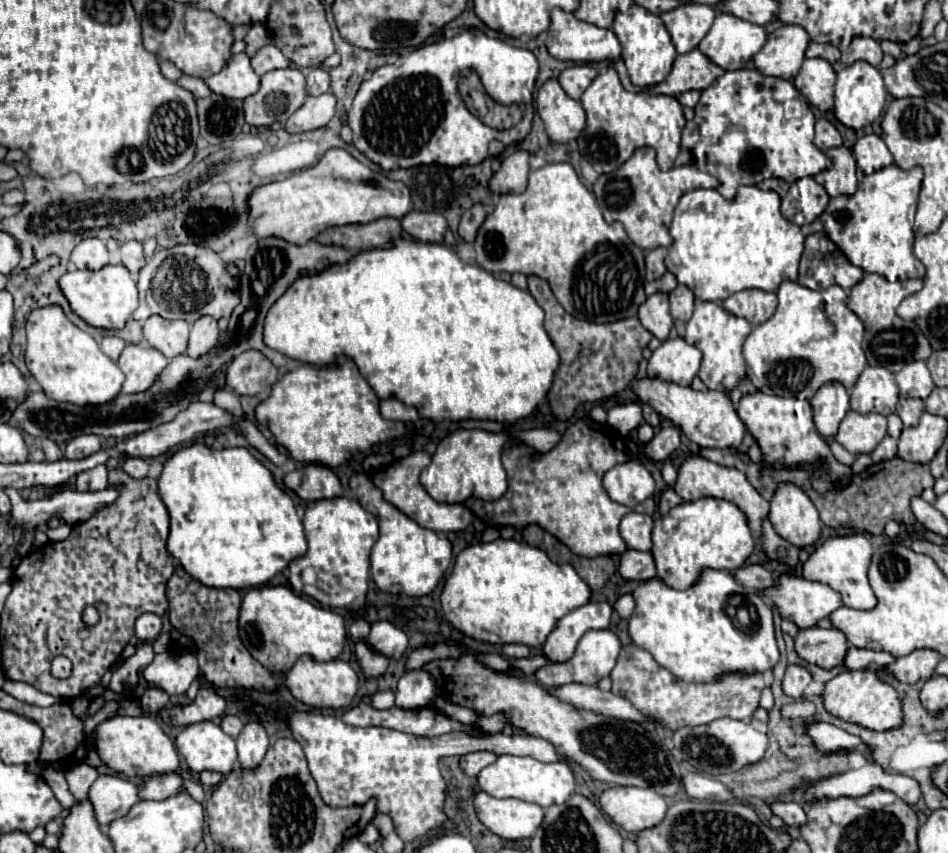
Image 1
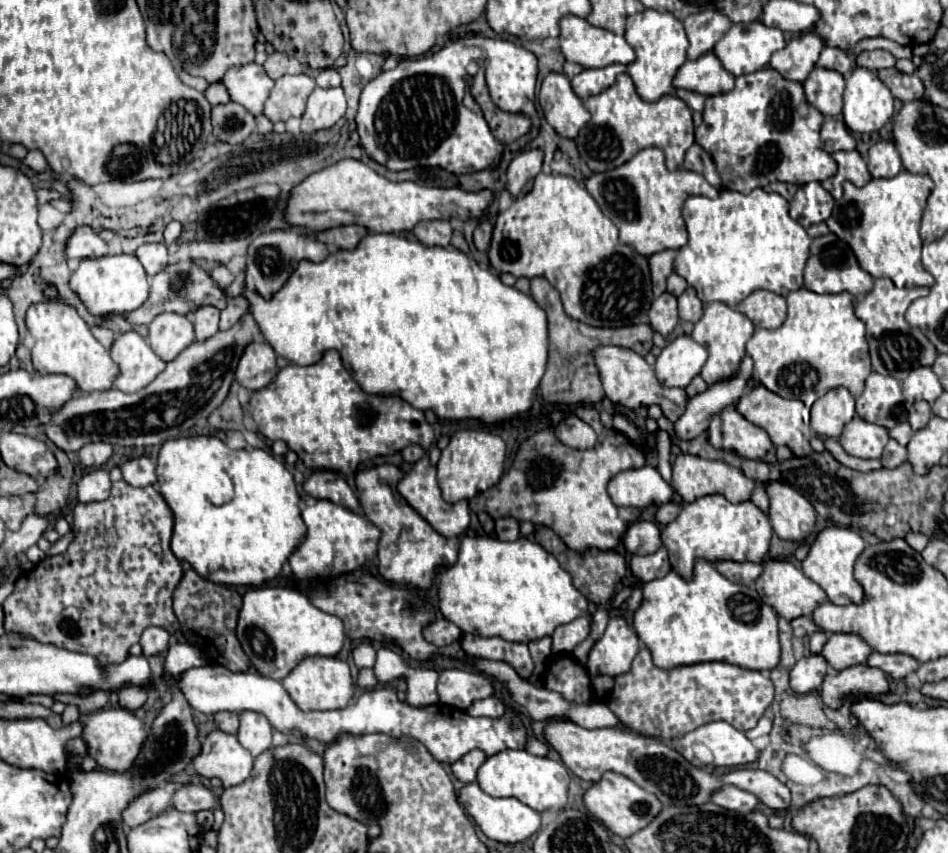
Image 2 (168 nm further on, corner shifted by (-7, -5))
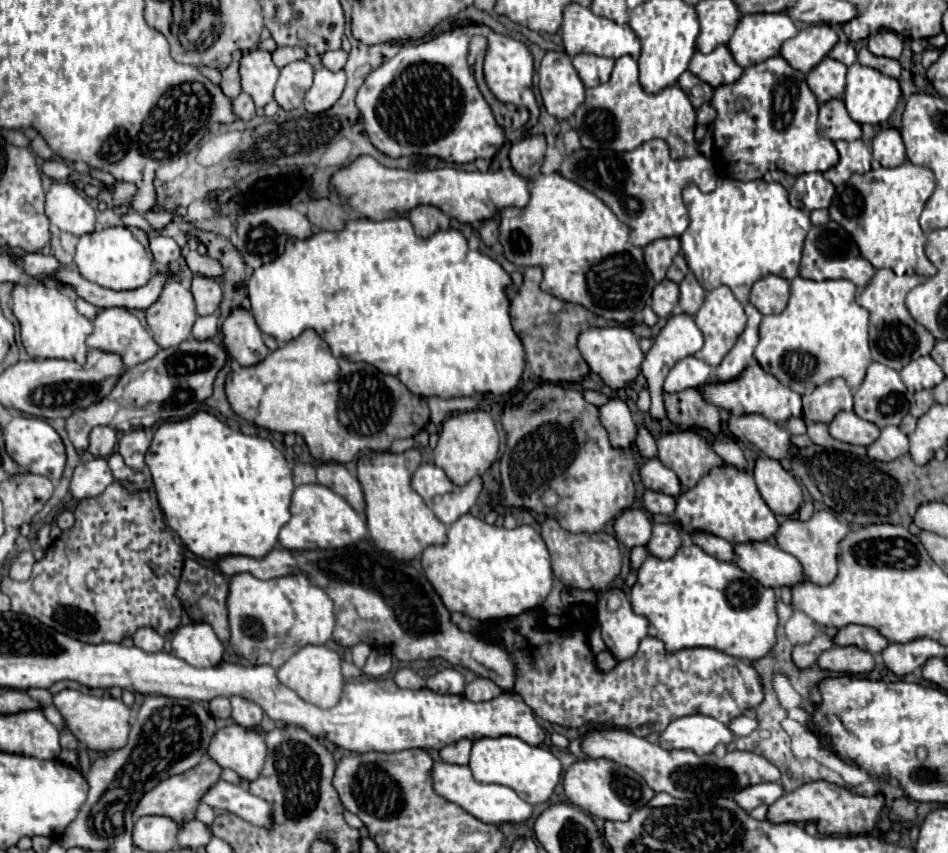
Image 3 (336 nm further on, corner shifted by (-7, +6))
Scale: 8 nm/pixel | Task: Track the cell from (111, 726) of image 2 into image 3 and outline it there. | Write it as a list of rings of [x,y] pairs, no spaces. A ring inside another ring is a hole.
[[[62,690],[56,694],[56,708],[64,716],[70,732],[78,738],[78,742],[88,750],[116,750],[122,748],[128,740],[128,720],[130,720],[130,708],[122,704],[122,700],[112,698],[110,694],[104,696],[92,696],[82,694],[78,690]]]

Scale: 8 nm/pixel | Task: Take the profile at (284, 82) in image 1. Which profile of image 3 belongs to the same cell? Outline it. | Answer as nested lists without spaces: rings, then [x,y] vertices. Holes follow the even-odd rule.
[[[298,60],[284,66],[274,90],[274,98],[280,104],[280,108],[292,110],[302,106],[304,94],[312,86],[312,76],[314,70],[306,60]]]

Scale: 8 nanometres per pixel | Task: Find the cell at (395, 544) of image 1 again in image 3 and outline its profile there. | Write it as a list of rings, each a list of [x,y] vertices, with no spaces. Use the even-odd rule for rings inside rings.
[[[410,448],[402,454],[370,452],[358,460],[358,480],[366,498],[368,532],[380,550],[396,556],[398,560],[412,560],[426,546],[444,544],[448,532],[446,526],[418,496],[418,492],[410,486],[410,478],[420,462],[422,458],[416,448]]]

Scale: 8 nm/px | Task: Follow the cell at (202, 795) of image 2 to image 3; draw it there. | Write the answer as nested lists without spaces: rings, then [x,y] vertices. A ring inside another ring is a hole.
[[[220,780],[220,784],[216,784],[216,788],[208,792],[208,796],[204,796],[204,802],[212,808],[236,814],[254,826],[262,826],[268,830],[272,828],[272,816],[274,816],[272,802],[250,794],[248,788],[244,786]]]

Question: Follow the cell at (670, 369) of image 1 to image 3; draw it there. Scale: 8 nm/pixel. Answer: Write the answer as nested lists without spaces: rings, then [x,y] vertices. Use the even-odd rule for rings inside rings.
[[[672,314],[668,318],[668,322],[664,324],[664,328],[658,332],[658,336],[654,338],[654,344],[652,348],[646,352],[644,356],[644,362],[642,362],[642,374],[646,376],[648,380],[648,390],[652,394],[652,406],[650,406],[650,414],[660,420],[666,416],[664,412],[664,402],[662,402],[662,384],[664,384],[664,378],[668,374],[668,370],[682,358],[686,356],[694,356],[704,344],[704,338],[702,338],[702,332],[698,330],[698,326],[694,324],[694,318],[688,316],[688,314]]]

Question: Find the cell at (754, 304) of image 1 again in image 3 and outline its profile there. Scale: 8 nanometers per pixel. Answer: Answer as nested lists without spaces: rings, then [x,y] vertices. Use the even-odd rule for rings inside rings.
[[[764,276],[760,278],[750,292],[750,302],[762,314],[780,314],[790,298],[790,282],[780,276]]]

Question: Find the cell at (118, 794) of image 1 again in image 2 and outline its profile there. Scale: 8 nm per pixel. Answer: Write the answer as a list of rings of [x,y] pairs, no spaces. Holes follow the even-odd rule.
[[[166,783],[166,787],[154,787],[144,791],[134,801],[130,801],[128,807],[122,811],[122,823],[126,827],[138,827],[140,823],[168,809],[172,791],[176,791],[176,787],[180,787],[180,783]]]

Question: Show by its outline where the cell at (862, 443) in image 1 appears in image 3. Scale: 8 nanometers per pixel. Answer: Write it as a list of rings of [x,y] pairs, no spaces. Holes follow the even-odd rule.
[[[838,412],[828,424],[828,432],[832,438],[854,446],[868,446],[880,436],[880,428],[860,420],[854,412]]]

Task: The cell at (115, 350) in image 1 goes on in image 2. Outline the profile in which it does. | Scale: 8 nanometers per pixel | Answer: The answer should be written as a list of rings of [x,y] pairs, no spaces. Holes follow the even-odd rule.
[[[92,327],[92,335],[94,335],[106,349],[110,349],[110,347],[114,345],[114,339],[116,339],[116,335],[114,335],[110,329],[106,329],[106,327]]]

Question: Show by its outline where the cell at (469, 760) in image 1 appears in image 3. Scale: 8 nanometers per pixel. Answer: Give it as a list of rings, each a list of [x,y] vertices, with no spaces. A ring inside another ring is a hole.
[[[458,740],[454,744],[448,744],[440,750],[440,758],[450,764],[468,764],[470,758],[472,740]]]

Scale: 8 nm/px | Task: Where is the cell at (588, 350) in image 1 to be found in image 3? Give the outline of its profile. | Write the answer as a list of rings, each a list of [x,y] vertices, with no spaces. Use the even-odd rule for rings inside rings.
[[[524,268],[522,274],[524,282],[510,302],[510,316],[512,326],[526,350],[526,360],[530,362],[530,366],[560,366],[542,368],[540,376],[546,382],[580,382],[588,374],[588,364],[582,360],[576,348],[578,334],[590,326],[610,326],[612,322],[604,320],[602,316],[596,316],[580,304],[572,304],[548,292],[542,292],[538,286],[542,278],[540,268]]]

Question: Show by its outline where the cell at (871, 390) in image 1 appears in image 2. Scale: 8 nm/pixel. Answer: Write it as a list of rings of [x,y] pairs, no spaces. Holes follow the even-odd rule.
[[[874,371],[866,379],[864,393],[856,397],[856,415],[868,419],[870,423],[880,423],[886,429],[906,421],[908,413],[900,381],[892,375],[880,375]]]

